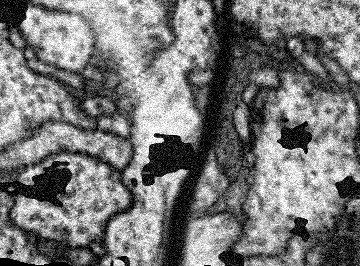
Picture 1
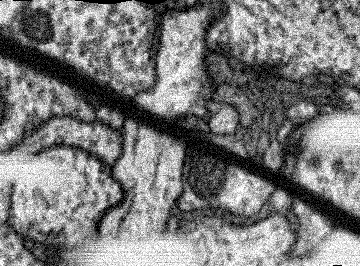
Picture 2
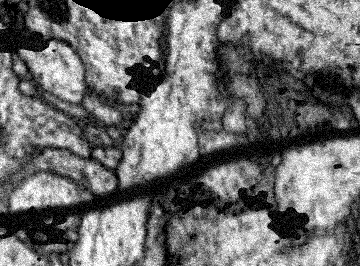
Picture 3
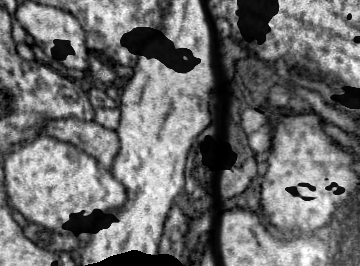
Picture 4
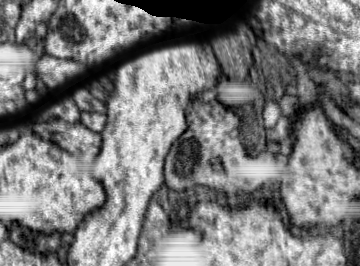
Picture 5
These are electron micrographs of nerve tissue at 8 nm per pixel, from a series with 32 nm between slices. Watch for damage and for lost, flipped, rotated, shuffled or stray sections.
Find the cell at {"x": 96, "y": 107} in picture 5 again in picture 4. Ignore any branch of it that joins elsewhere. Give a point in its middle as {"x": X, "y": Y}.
{"x": 98, "y": 99}

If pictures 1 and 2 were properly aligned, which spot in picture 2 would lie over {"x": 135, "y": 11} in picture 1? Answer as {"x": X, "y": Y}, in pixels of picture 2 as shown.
{"x": 119, "y": 56}

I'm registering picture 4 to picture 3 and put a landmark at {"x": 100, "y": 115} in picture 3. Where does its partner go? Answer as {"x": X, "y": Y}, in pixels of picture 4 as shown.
{"x": 99, "y": 76}

